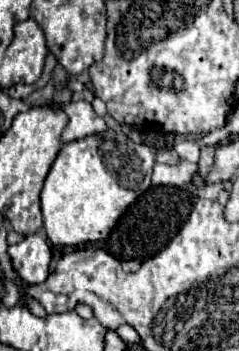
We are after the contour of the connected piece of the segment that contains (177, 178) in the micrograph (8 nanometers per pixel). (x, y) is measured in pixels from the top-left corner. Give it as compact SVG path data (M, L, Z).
M178 159L176 165L154 165L152 183L154 185L172 185L186 187L192 181L192 175L198 171L198 163Z

